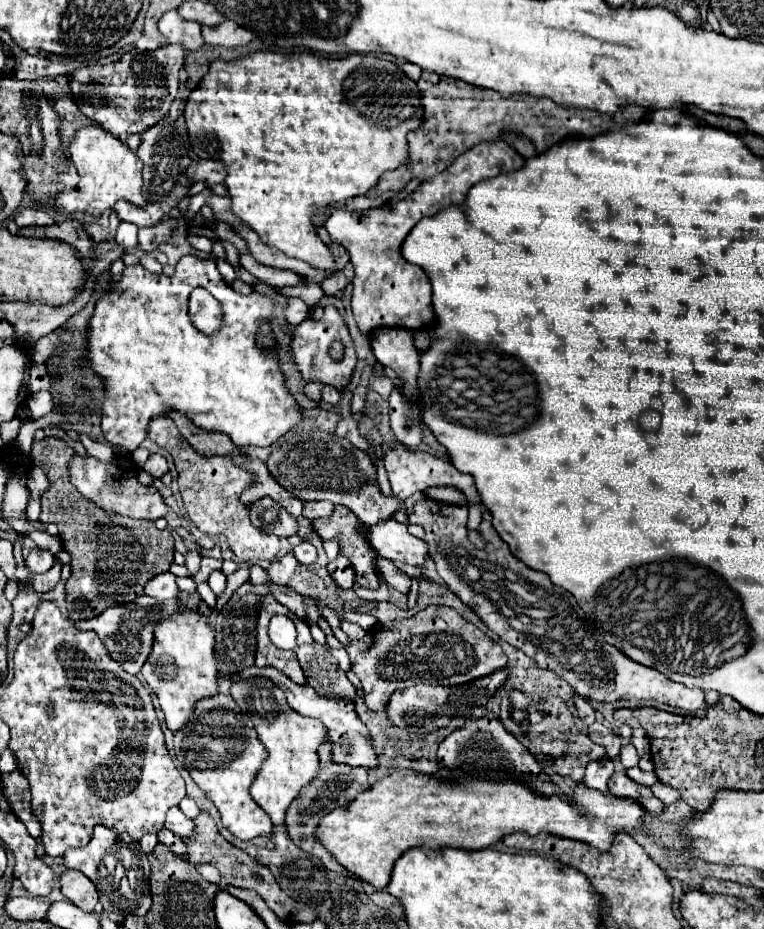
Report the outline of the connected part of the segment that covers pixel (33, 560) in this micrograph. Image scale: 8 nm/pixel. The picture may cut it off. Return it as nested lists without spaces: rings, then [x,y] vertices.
[[[36,549],[26,557],[26,567],[34,573],[46,573],[52,565],[54,565],[54,555],[44,549]]]

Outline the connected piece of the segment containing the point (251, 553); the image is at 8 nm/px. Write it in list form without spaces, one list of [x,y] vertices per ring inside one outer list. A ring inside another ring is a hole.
[[[168,415],[154,417],[148,427],[148,437],[166,449],[174,457],[178,471],[178,485],[184,499],[184,509],[192,523],[206,535],[224,535],[232,553],[242,563],[266,563],[276,561],[280,551],[280,539],[276,535],[266,535],[248,519],[250,507],[240,499],[240,495],[254,483],[252,471],[242,471],[236,463],[228,463],[224,455],[204,457],[186,441],[180,441],[180,431]]]

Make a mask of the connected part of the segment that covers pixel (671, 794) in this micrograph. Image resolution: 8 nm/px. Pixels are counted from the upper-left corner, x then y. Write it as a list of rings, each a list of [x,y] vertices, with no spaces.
[[[662,783],[652,785],[652,793],[654,793],[662,803],[666,803],[666,805],[670,805],[670,803],[674,803],[674,801],[680,799],[680,795],[678,795],[676,789],[672,789],[672,787],[668,787],[668,785],[662,785]]]

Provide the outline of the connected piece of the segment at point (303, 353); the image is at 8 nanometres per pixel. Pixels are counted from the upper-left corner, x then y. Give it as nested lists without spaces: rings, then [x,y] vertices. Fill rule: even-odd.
[[[328,305],[324,309],[324,317],[320,321],[306,317],[300,325],[294,327],[292,335],[294,335],[294,339],[292,339],[292,353],[294,353],[294,359],[298,363],[298,369],[300,369],[302,377],[306,381],[322,381],[322,383],[334,385],[336,389],[342,391],[348,385],[352,369],[356,365],[356,353],[354,353],[354,345],[352,345],[348,327],[342,321],[338,309],[334,305]],[[334,341],[340,341],[344,345],[344,357],[340,361],[330,357],[330,345]]]

